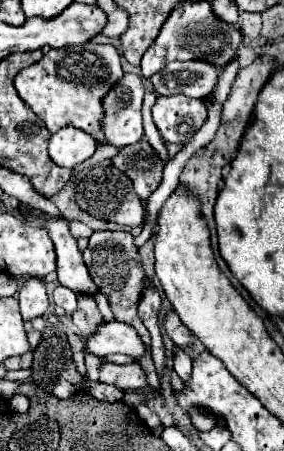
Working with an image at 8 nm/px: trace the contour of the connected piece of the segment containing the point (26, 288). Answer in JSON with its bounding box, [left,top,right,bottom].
[19,279,49,321]

